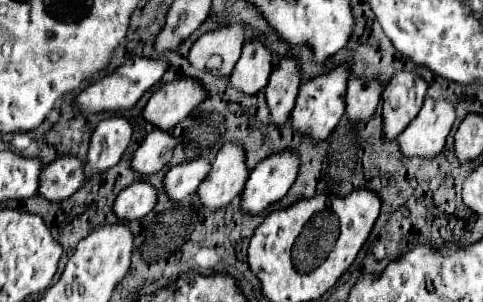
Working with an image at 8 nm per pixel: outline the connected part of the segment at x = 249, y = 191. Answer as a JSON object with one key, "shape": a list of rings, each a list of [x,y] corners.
{"shape":[[[282,151],[260,161],[250,173],[242,191],[242,215],[258,215],[268,205],[278,203],[298,173],[298,155]]]}

